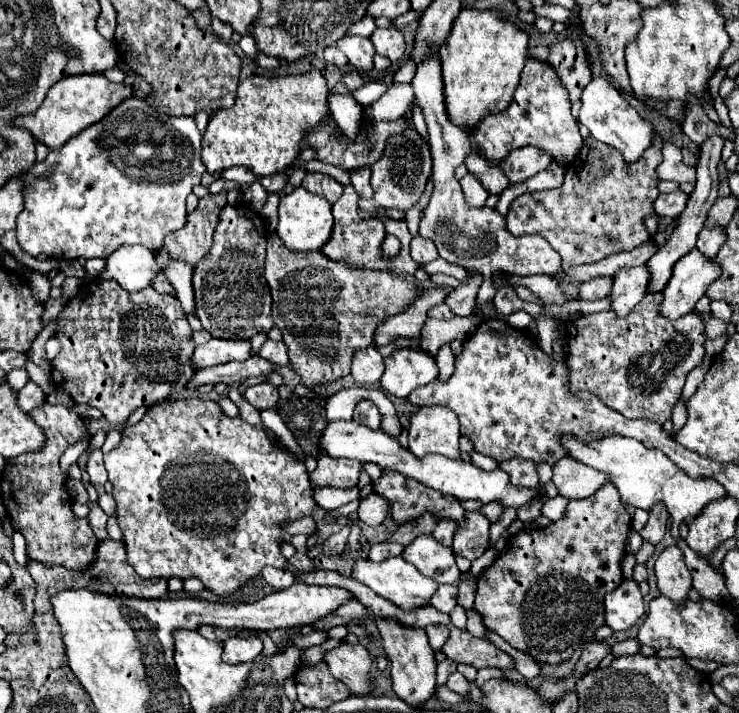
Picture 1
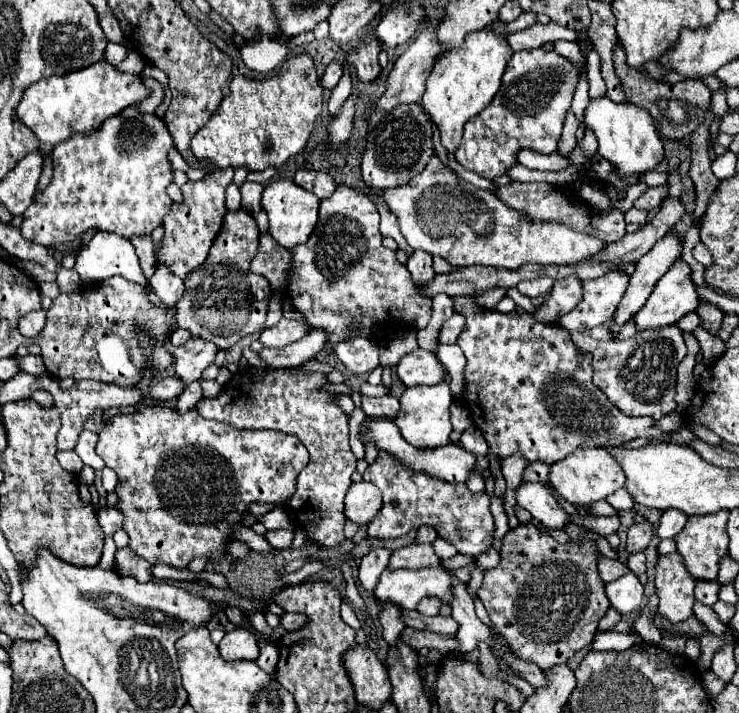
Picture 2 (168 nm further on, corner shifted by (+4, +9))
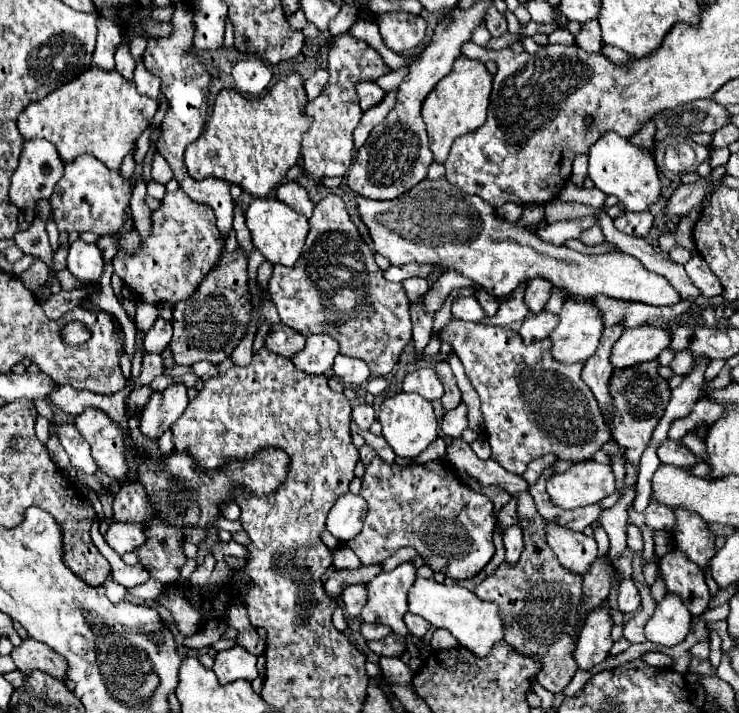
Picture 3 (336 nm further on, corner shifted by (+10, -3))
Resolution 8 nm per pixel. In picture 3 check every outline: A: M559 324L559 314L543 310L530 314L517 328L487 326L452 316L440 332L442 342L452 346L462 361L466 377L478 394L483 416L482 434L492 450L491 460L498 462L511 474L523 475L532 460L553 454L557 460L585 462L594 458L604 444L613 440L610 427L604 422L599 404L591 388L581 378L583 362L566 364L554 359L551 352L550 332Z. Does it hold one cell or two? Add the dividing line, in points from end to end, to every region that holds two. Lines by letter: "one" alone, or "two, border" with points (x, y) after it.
A: two, border (516, 328), (518, 335), (526, 343), (548, 337)

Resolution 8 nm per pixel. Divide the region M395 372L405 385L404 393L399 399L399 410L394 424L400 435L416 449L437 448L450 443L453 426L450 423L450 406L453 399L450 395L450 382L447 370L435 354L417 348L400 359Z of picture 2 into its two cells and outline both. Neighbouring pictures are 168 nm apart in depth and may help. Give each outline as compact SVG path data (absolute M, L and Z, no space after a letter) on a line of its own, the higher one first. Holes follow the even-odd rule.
M417 348L400 359L395 372L405 387L437 386L448 380L447 370L435 354Z
M450 382L438 384L437 386L417 385L405 387L404 393L399 399L399 410L394 424L400 430L400 435L416 449L437 448L450 443L450 433L453 426L450 423L450 406L453 399L450 395Z

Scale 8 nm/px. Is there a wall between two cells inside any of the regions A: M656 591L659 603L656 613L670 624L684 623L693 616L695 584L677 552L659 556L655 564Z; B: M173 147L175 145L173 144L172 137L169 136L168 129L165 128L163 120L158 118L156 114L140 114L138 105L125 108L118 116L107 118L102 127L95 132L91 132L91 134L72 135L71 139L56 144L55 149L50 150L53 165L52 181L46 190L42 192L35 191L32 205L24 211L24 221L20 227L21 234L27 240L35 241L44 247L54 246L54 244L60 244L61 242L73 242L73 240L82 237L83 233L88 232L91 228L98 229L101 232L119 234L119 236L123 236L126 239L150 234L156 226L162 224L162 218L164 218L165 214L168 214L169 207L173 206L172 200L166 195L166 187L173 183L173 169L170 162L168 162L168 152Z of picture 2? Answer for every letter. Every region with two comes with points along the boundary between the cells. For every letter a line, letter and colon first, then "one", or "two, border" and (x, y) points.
A: one
B: one

